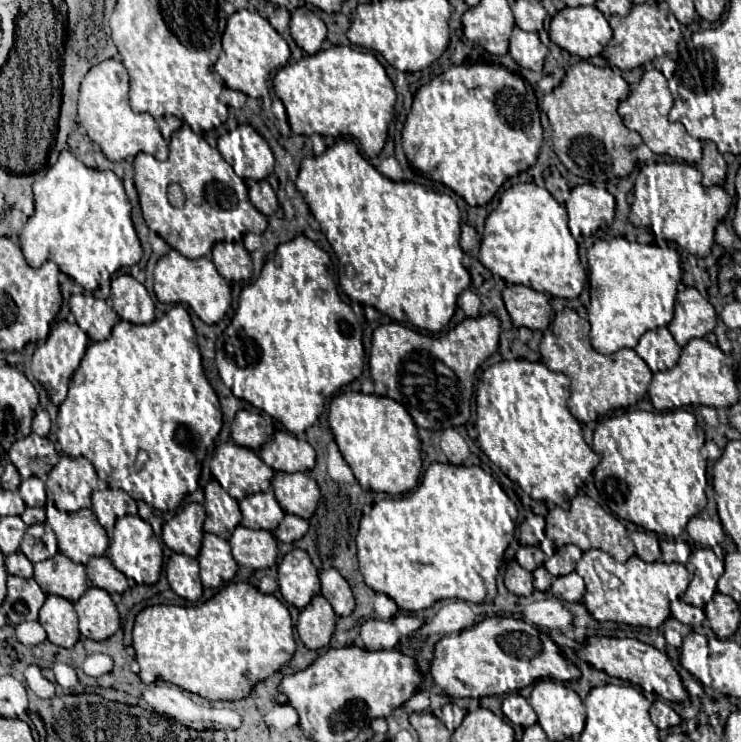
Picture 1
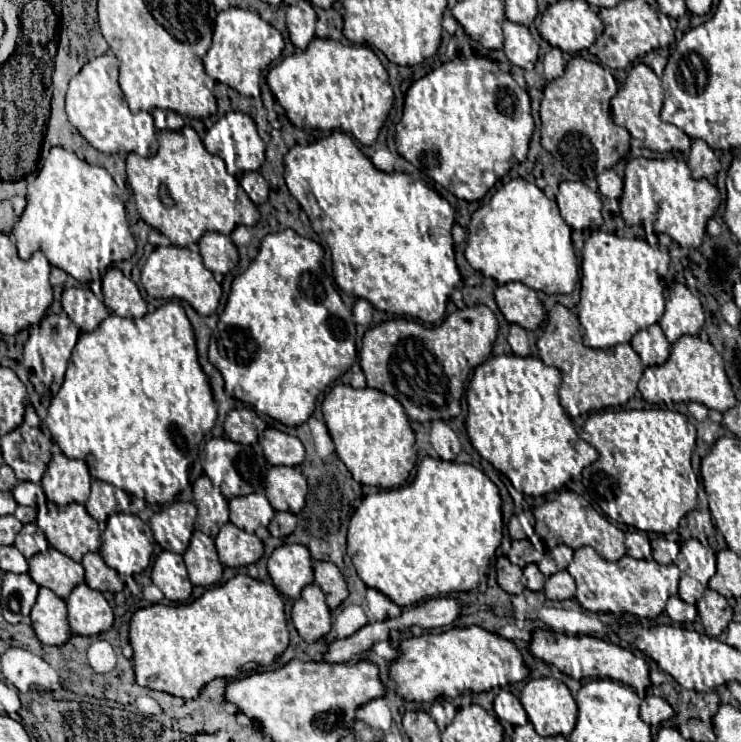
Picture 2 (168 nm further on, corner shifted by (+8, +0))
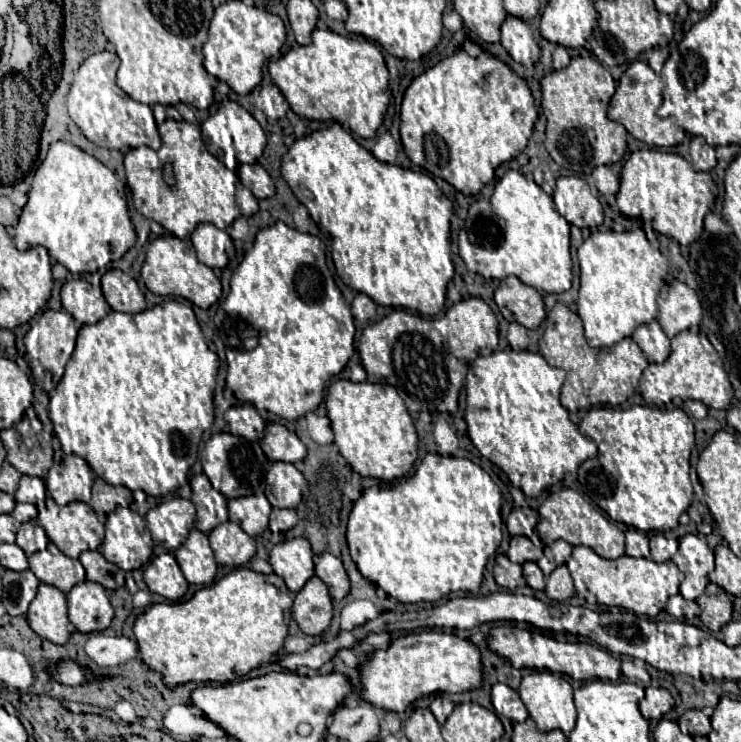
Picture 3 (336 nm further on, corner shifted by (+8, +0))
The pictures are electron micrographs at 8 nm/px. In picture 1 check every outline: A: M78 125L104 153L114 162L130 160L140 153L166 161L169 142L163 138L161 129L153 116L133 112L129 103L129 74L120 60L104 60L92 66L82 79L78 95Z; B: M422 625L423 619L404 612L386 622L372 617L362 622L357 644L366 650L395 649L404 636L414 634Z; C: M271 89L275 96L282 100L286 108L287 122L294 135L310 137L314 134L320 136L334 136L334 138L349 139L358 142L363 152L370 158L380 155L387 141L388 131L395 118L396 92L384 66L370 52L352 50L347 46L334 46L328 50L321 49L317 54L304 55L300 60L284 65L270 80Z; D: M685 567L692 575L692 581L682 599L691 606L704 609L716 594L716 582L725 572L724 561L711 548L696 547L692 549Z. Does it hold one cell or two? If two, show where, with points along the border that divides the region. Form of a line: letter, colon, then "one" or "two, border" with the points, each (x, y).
A: one
B: one
C: one
D: one

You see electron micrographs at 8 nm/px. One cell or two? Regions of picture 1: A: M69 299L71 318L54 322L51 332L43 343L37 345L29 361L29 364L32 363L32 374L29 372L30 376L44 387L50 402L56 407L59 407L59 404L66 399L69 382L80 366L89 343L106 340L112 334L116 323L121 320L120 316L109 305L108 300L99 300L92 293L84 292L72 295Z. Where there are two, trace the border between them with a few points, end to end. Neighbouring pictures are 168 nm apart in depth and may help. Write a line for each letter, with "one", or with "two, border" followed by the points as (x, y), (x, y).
A: two, border (71, 317), (81, 329), (90, 341)

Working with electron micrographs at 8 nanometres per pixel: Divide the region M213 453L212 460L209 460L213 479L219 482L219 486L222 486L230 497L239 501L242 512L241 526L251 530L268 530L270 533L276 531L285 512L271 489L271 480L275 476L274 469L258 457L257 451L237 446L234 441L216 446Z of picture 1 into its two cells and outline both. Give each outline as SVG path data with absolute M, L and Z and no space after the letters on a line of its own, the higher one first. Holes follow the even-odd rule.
M229 441L216 446L213 453L209 460L213 479L230 497L239 501L248 494L271 490L275 471L258 457L257 451Z
M272 489L248 494L239 500L239 507L242 512L241 526L251 530L268 530L273 533L285 515Z

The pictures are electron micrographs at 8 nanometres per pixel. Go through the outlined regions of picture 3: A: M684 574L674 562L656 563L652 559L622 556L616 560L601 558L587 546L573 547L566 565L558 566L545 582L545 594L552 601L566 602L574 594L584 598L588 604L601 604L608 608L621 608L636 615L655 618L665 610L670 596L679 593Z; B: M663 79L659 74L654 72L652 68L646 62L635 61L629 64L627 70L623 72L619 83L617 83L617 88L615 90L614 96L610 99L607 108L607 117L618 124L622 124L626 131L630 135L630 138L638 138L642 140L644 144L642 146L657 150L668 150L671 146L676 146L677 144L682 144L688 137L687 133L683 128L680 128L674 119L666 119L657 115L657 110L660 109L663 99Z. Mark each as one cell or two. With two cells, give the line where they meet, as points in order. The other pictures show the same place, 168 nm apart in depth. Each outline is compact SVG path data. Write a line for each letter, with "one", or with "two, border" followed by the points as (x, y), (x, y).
A: two, border (564, 565), (569, 570), (575, 593)
B: one

